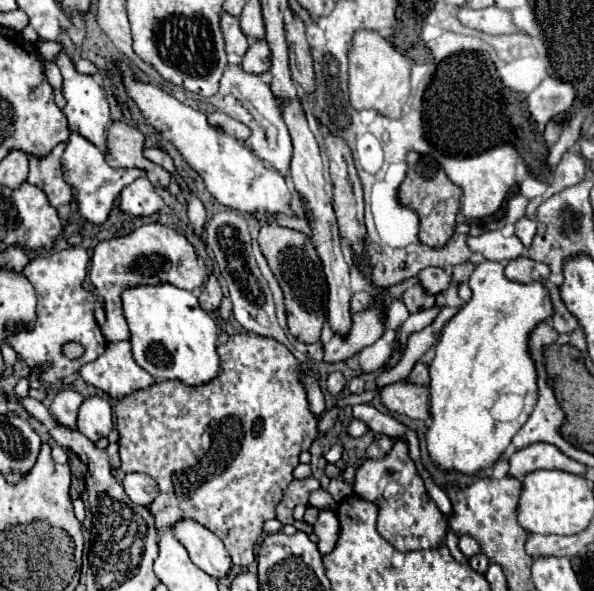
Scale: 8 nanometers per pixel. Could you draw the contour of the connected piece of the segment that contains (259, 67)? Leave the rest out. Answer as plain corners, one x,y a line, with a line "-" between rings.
258,39
258,41
252,41
252,45
248,47
246,55
244,55
244,61
242,61
242,69
246,73
266,73
270,69
270,47
266,43
266,39

